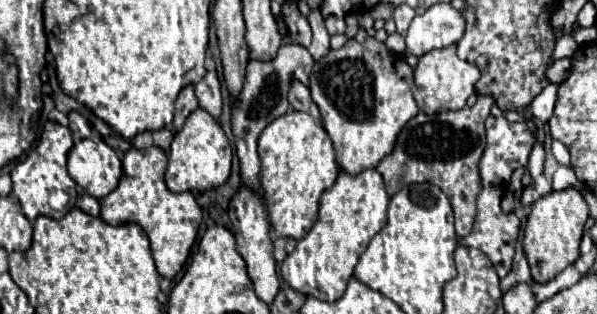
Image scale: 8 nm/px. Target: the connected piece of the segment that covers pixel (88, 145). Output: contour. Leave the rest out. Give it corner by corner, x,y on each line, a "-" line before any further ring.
86,138
68,152
68,174
80,188
100,200
118,186
122,162
108,144

